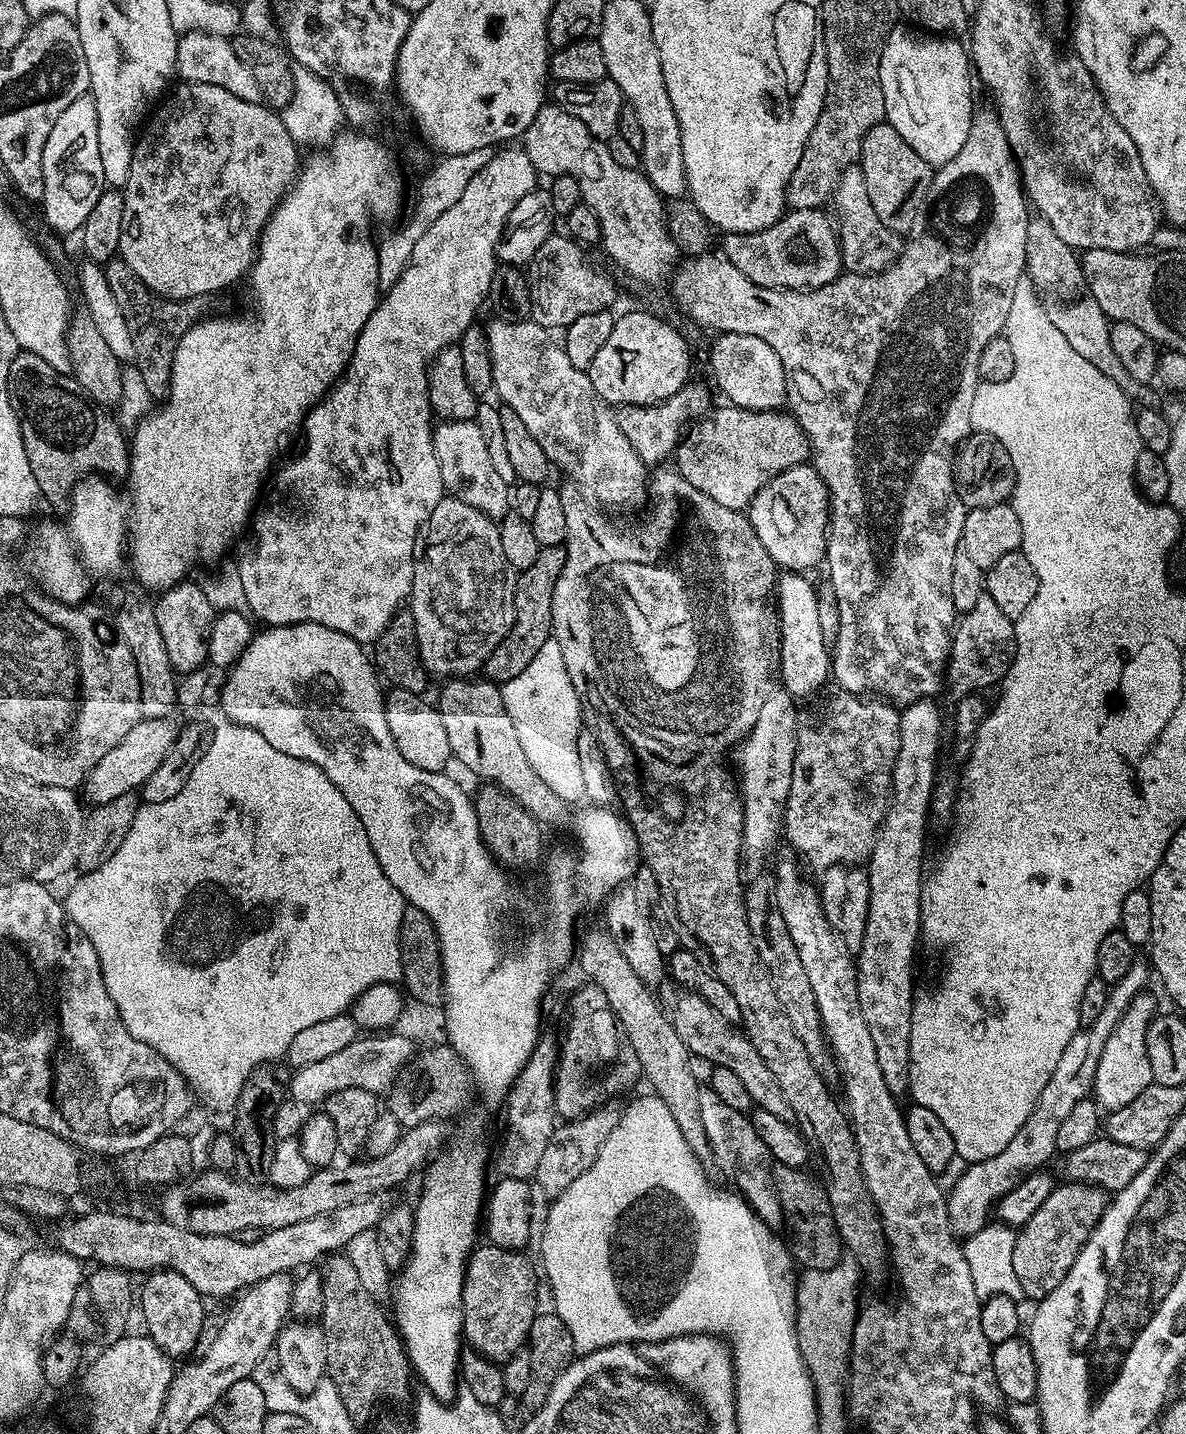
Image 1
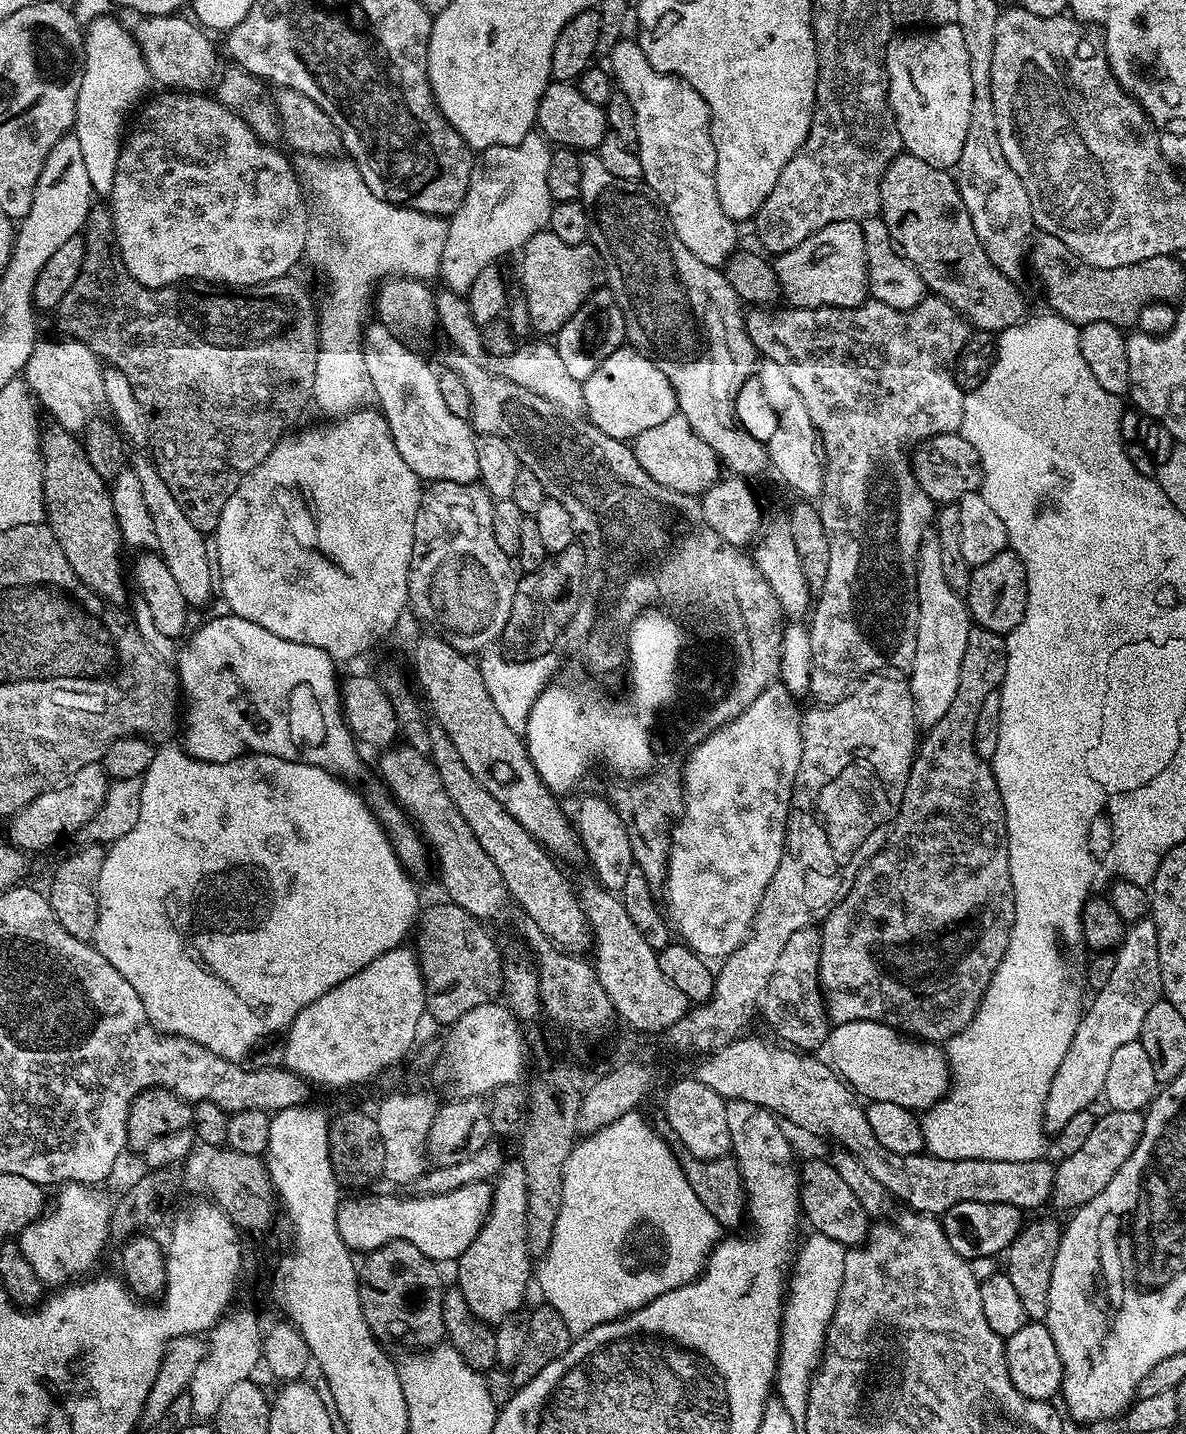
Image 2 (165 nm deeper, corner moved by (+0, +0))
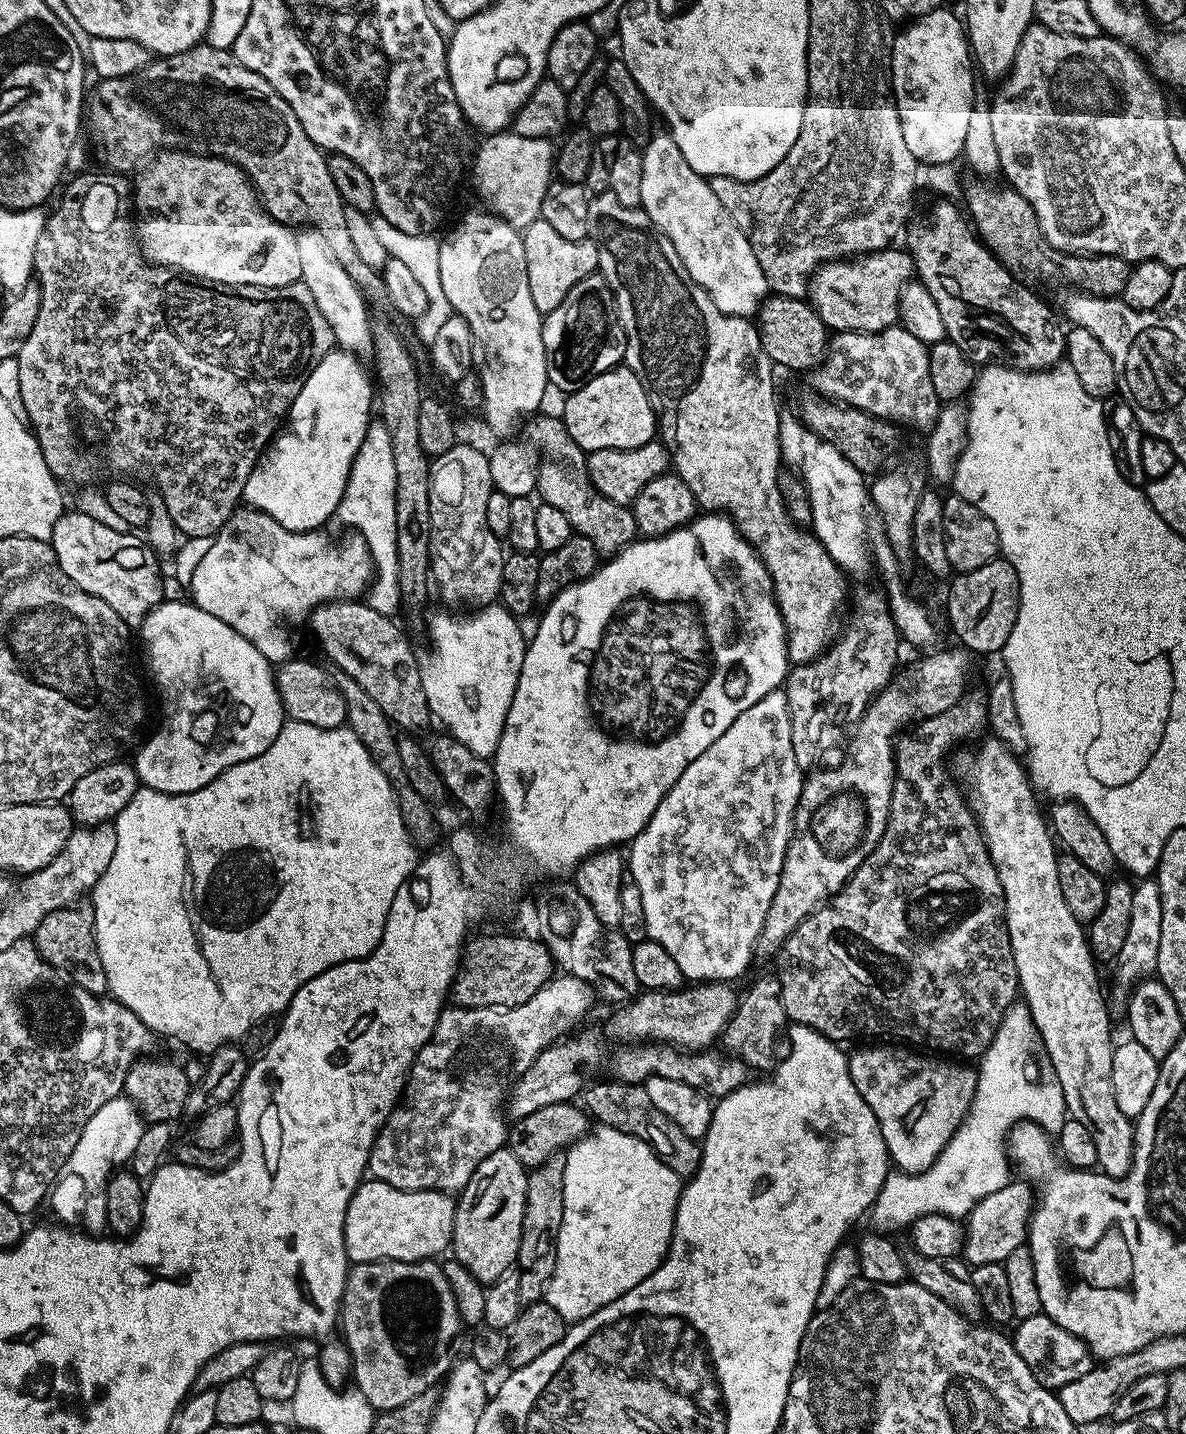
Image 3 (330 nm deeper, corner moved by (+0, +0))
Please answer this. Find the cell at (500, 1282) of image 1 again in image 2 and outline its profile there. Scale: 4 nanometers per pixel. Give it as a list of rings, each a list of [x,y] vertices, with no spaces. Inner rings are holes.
[[[509,1159],[491,1187],[492,1204],[488,1216],[455,1265],[455,1283],[462,1290],[470,1310],[496,1326],[501,1320],[519,1313],[516,1311],[528,1292],[534,1264],[526,1250],[526,1170],[522,1170],[519,1159]]]

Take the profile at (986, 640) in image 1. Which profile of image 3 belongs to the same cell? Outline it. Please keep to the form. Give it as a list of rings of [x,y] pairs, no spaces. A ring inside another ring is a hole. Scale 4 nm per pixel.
[[[966,694],[959,704],[950,706],[950,710],[937,716],[921,719],[915,728],[916,736],[904,734],[896,742],[896,781],[892,787],[888,825],[878,846],[862,862],[862,866],[858,866],[856,873],[844,883],[843,888],[831,900],[811,912],[784,940],[784,945],[774,957],[774,963],[776,963],[774,975],[780,984],[782,1006],[789,1021],[792,1024],[801,1024],[812,1028],[827,1040],[845,1042],[844,1040],[856,1040],[859,1036],[881,1036],[884,1039],[881,1041],[884,1042],[919,1046],[921,1049],[931,1050],[936,1054],[947,1054],[952,1058],[968,1058],[964,1056],[979,1058],[988,1049],[990,1042],[994,1042],[1002,1018],[1008,1012],[1010,1005],[1017,1003],[1020,980],[1016,976],[1014,954],[1010,946],[1008,927],[1004,921],[1002,882],[998,882],[994,862],[990,858],[988,847],[985,846],[984,838],[976,826],[976,818],[972,815],[972,809],[966,803],[961,789],[954,783],[949,765],[948,768],[944,765],[944,759],[948,755],[951,757],[957,749],[964,746],[959,746],[959,744],[964,744],[967,740],[979,741],[985,735],[988,728],[988,705],[985,697]]]

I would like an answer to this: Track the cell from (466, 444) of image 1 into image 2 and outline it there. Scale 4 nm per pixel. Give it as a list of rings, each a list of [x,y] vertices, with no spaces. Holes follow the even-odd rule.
[[[372,322],[363,330],[363,349],[370,379],[377,391],[377,405],[383,412],[398,454],[420,476],[421,481],[475,484],[479,481],[477,433],[468,420],[450,414],[442,399],[440,376],[418,353],[407,348],[392,329]]]

